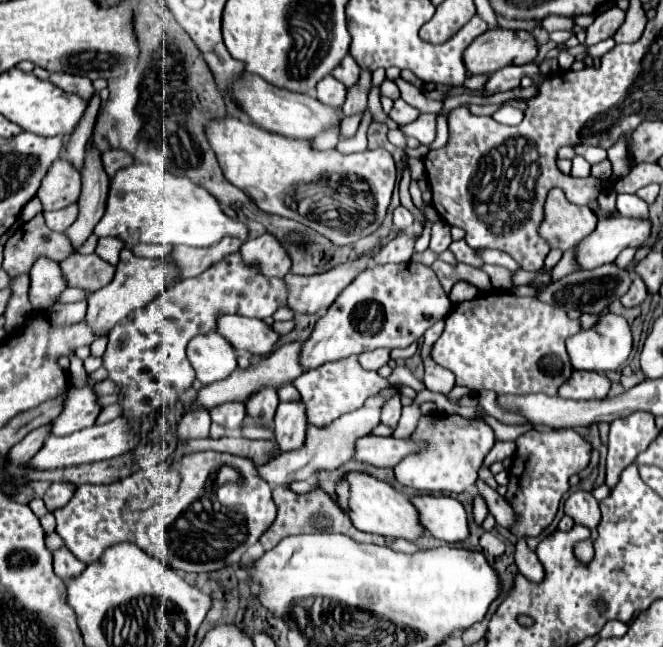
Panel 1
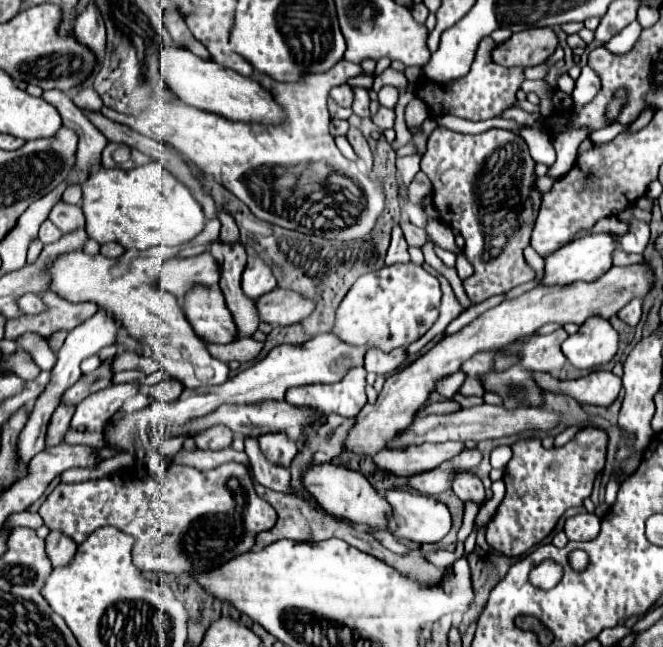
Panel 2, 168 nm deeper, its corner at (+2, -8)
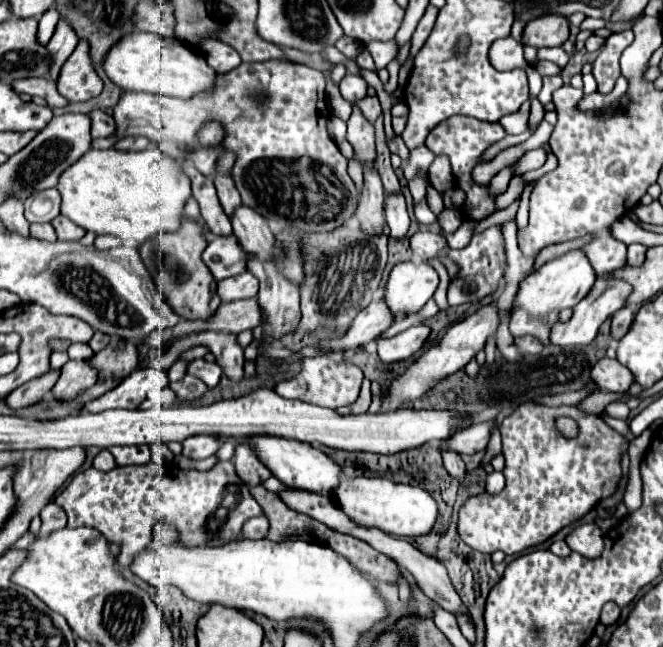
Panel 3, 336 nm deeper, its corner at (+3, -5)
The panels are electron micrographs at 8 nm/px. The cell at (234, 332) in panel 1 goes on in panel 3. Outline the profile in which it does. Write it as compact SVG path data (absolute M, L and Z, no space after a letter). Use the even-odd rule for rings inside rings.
M187 216L181 218L179 232L159 232L151 240L139 246L139 256L143 264L149 268L157 290L165 296L167 304L177 312L181 318L187 320L207 320L215 314L217 306L221 304L217 296L217 282L213 274L205 266L201 254L207 246L207 226L203 222L191 220Z

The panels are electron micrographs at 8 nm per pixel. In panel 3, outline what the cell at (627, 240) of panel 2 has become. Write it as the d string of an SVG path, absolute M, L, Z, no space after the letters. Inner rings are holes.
M629 244L627 266L641 266L643 260L645 260L645 252L647 252L647 246L643 246L643 244Z

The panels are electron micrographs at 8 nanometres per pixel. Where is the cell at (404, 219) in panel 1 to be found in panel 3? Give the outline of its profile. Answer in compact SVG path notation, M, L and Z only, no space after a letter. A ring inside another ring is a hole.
M419 230L411 236L411 250L413 250L411 260L413 262L429 262L437 258L437 254L445 248L447 248L447 242L443 236L437 236L425 230Z

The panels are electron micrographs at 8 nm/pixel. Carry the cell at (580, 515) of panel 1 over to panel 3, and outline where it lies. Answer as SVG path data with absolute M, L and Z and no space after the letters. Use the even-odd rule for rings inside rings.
M583 524L575 528L565 542L573 552L585 558L597 558L603 552L603 532L597 524Z

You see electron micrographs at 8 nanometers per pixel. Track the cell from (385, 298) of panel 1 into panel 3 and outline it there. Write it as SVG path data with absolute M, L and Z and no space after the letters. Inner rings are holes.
M401 262L391 270L383 298L395 320L405 318L423 308L423 304L433 296L437 284L439 276L431 264Z

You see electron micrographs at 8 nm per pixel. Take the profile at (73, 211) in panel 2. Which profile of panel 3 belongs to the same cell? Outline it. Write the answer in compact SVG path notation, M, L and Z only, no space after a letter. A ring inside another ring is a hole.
M57 216L51 224L53 224L59 240L81 240L85 236L85 230L81 226L77 226L77 224L73 224L65 216Z

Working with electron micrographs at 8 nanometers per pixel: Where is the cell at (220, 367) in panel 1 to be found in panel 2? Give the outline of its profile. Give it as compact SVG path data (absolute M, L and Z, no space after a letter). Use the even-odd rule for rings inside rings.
M154 247L146 251L128 249L118 259L108 259L102 255L92 257L84 251L68 253L54 259L54 263L50 265L50 275L52 275L50 291L58 293L60 297L72 303L94 301L98 307L104 307L122 323L122 327L130 333L130 337L142 339L146 345L154 349L156 355L164 355L166 359L156 359L156 361L168 371L168 375L180 379L186 387L220 385L230 375L228 365L210 355L206 343L194 333L186 315L180 311L176 297L156 287L158 267L164 263L166 257L174 257L178 249L180 247L176 249ZM202 371L206 377L200 377Z

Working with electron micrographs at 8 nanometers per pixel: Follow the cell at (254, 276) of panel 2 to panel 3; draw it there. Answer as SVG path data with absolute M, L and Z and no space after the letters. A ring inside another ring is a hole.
M251 272L217 282L217 296L221 296L221 302L253 298L257 296L257 290L259 290L259 280Z

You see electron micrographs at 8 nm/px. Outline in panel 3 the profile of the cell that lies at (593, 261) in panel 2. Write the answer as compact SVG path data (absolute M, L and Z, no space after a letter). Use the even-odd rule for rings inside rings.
M571 250L547 264L543 264L537 272L529 274L515 294L513 310L511 310L511 334L517 336L537 336L545 344L549 344L549 328L557 322L557 314L563 308L573 308L593 286L595 272L587 260L587 256L581 250Z

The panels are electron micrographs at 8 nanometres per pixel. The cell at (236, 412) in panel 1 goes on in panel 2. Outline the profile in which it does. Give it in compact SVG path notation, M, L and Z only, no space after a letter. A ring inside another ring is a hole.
M214 425L214 427L208 427L206 431L200 431L198 435L194 435L198 449L212 449L212 451L230 447L232 437L234 437L234 433L230 429L226 429L226 425Z

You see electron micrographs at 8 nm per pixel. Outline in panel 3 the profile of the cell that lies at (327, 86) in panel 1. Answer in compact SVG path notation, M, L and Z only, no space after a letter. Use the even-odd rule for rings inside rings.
M347 74L341 80L339 88L341 88L343 98L349 100L349 102L357 102L367 94L367 82L361 76L353 76L353 74Z

